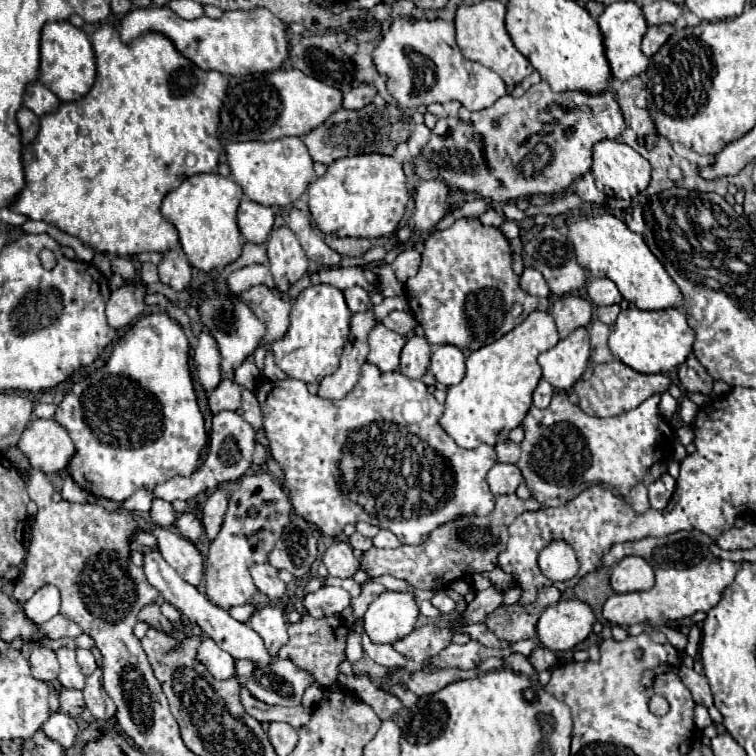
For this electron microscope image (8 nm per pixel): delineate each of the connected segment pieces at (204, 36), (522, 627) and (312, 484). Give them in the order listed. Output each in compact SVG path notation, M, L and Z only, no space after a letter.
M169 6L157 8L139 8L131 10L123 16L119 24L119 34L123 42L131 42L143 32L157 30L165 34L177 50L193 60L201 70L217 70L221 74L231 76L245 76L245 74L261 74L277 70L289 56L289 40L287 40L287 26L269 10L237 10L237 12L223 12L219 20L211 20L207 16L197 20L183 20L179 18Z
M555 586L541 588L535 602L531 604L513 604L513 606L499 606L485 618L485 626L497 638L515 644L519 640L529 640L537 636L537 622L541 612L555 604L561 598L561 592Z
M365 362L361 368L361 378L357 382L357 386L343 398L343 400L325 400L321 396L313 396L305 382L301 380L293 380L293 378L285 378L281 382L271 382L271 380L263 380L257 390L255 396L259 398L259 406L263 412L263 430L271 442L271 454L275 458L275 462L279 464L279 468L283 470L283 478L279 480L283 488L287 488L287 496L293 504L295 514L303 516L307 522L315 524L323 534L327 536L337 536L343 532L345 524L357 524L357 522L367 522L373 524L377 528L385 528L391 530L401 544L419 544L423 542L431 530L435 530L437 526L461 516L461 514L475 514L475 516L485 516L493 510L495 506L495 496L489 490L487 484L487 472L491 470L491 466L497 462L495 458L495 448L491 446L479 446L475 450L465 450L459 448L453 438L439 426L439 418L443 412L443 404L439 404L435 400L435 396L427 390L427 386L423 384L423 380L413 380L403 376L401 372L393 372L393 374L381 374L381 370L377 370L377 366Z

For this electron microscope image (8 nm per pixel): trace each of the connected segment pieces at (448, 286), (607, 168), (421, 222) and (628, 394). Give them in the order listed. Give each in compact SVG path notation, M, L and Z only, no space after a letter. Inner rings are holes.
M459 218L445 230L435 230L423 244L423 262L415 278L405 282L411 312L425 330L429 344L453 344L457 348L479 350L515 326L531 312L547 310L549 300L531 296L519 284L511 268L511 248L505 234L495 226L481 224L479 218ZM513 304L523 306L523 314L513 318Z
M601 140L593 146L593 166L591 172L595 176L595 184L601 192L605 192L611 198L623 198L633 200L641 190L649 186L651 180L651 166L641 154L637 154L631 146L619 140Z
M421 182L415 192L413 210L413 230L431 232L431 228L441 222L447 212L447 186L443 182Z
M619 360L609 364L595 366L593 376L589 380L579 380L575 384L575 392L579 396L579 408L589 416L617 416L621 412L637 408L643 400L647 400L655 392L667 392L671 380L665 374L639 374L625 366Z

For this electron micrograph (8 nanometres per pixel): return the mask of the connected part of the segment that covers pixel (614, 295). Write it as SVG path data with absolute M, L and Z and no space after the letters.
M591 278L587 284L589 290L589 300L595 306L609 306L609 304L619 304L623 300L621 292L609 278Z

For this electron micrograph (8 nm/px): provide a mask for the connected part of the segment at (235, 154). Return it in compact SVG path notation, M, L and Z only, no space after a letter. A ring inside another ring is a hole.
M285 136L273 142L231 142L227 144L225 152L235 182L243 188L249 200L263 206L291 206L317 178L309 150L305 142L297 136Z

